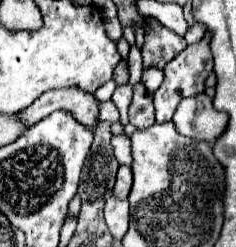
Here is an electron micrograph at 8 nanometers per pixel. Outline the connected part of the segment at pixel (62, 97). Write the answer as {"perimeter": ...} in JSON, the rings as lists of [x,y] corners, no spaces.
{"perimeter":[[[58,88],[44,92],[34,104],[30,104],[30,108],[22,110],[18,116],[24,126],[34,126],[56,110],[64,110],[72,114],[80,124],[94,128],[98,116],[98,100],[92,94],[82,92],[80,88]]]}

